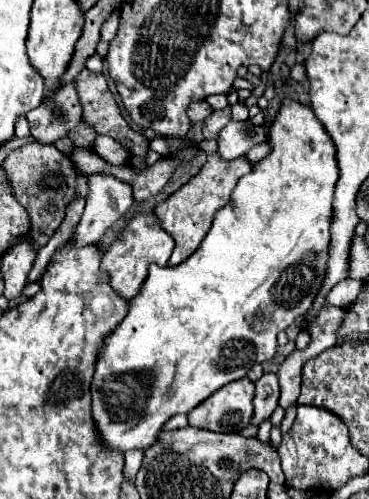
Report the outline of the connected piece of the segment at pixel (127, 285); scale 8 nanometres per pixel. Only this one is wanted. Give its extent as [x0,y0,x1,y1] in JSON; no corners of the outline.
[100,214,174,300]

